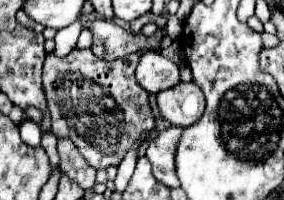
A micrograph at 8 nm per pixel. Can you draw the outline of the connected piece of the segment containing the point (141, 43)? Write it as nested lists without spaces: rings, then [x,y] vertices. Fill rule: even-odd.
[[[96,19],[90,25],[90,31],[94,33],[94,45],[90,49],[94,51],[94,55],[100,55],[100,59],[116,59],[138,51],[160,51],[164,39],[162,27],[158,27],[156,35],[142,37],[128,35],[128,31],[124,31],[120,25],[106,19]]]

